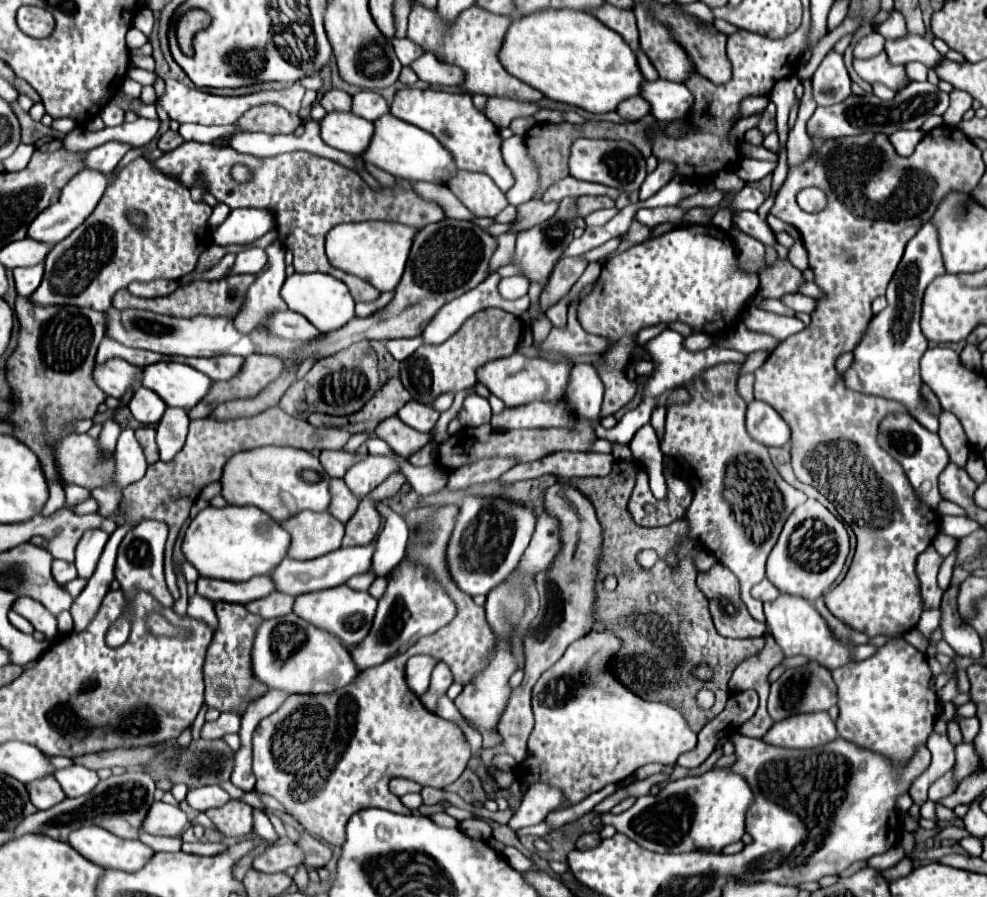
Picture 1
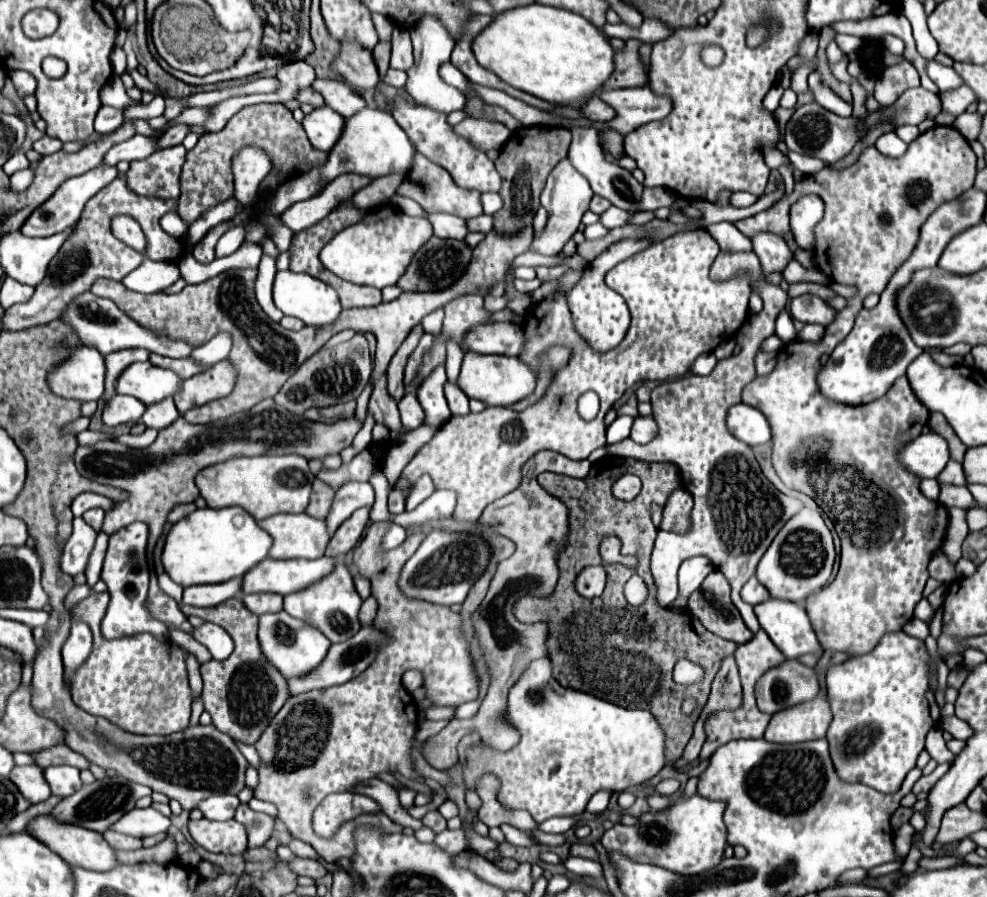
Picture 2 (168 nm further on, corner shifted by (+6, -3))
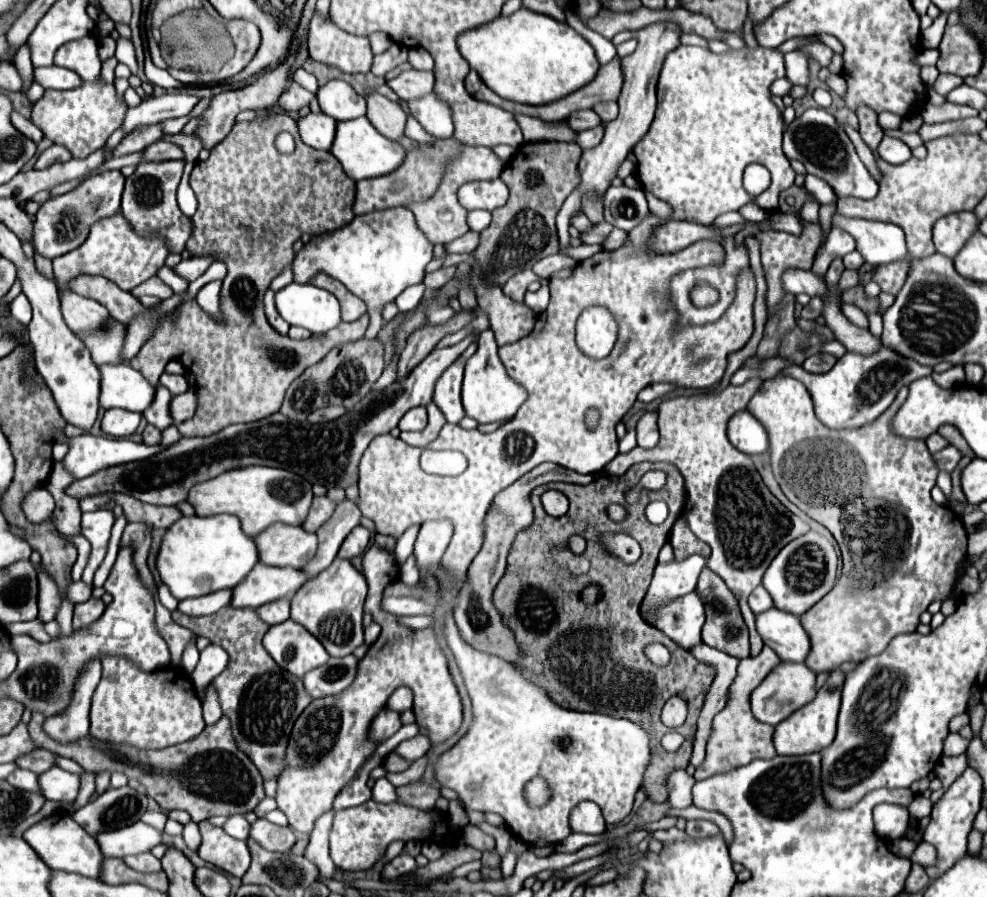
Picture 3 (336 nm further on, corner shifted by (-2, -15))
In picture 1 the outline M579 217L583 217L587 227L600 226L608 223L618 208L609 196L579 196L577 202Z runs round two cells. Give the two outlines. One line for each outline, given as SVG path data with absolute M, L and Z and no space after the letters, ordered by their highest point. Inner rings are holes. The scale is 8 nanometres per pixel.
M579 196L577 202L577 211L579 217L586 217L586 215L593 214L597 210L604 208L611 208L616 206L616 202L609 196Z
M616 206L597 210L596 212L593 212L593 214L586 215L584 221L586 221L587 227L604 225L608 223L608 221L618 213L618 211L619 210Z

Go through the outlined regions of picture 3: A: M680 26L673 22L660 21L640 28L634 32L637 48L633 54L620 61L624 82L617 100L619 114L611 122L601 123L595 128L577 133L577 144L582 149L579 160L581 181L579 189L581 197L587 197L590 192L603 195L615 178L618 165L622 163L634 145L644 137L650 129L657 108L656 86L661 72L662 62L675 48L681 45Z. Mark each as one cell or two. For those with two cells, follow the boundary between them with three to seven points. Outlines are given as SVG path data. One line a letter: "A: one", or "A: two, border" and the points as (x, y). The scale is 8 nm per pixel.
A: two, border (605, 123), (601, 140), (593, 147), (582, 149)

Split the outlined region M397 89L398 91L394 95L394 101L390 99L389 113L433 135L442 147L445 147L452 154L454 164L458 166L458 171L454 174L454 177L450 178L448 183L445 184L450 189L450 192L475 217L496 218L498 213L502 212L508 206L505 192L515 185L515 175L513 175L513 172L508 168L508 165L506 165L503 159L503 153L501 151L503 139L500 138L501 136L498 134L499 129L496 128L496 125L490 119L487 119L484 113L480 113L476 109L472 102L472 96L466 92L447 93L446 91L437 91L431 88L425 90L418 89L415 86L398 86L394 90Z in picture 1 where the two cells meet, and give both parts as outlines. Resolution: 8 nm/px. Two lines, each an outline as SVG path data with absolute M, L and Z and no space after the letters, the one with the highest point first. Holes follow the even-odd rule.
M398 86L394 101L390 99L390 111L394 117L428 132L442 147L452 154L458 170L486 174L503 192L515 185L515 175L504 162L499 129L480 113L466 92L453 93L435 89L418 89L415 86Z
M458 170L445 185L475 217L496 218L508 206L505 192L486 174Z

